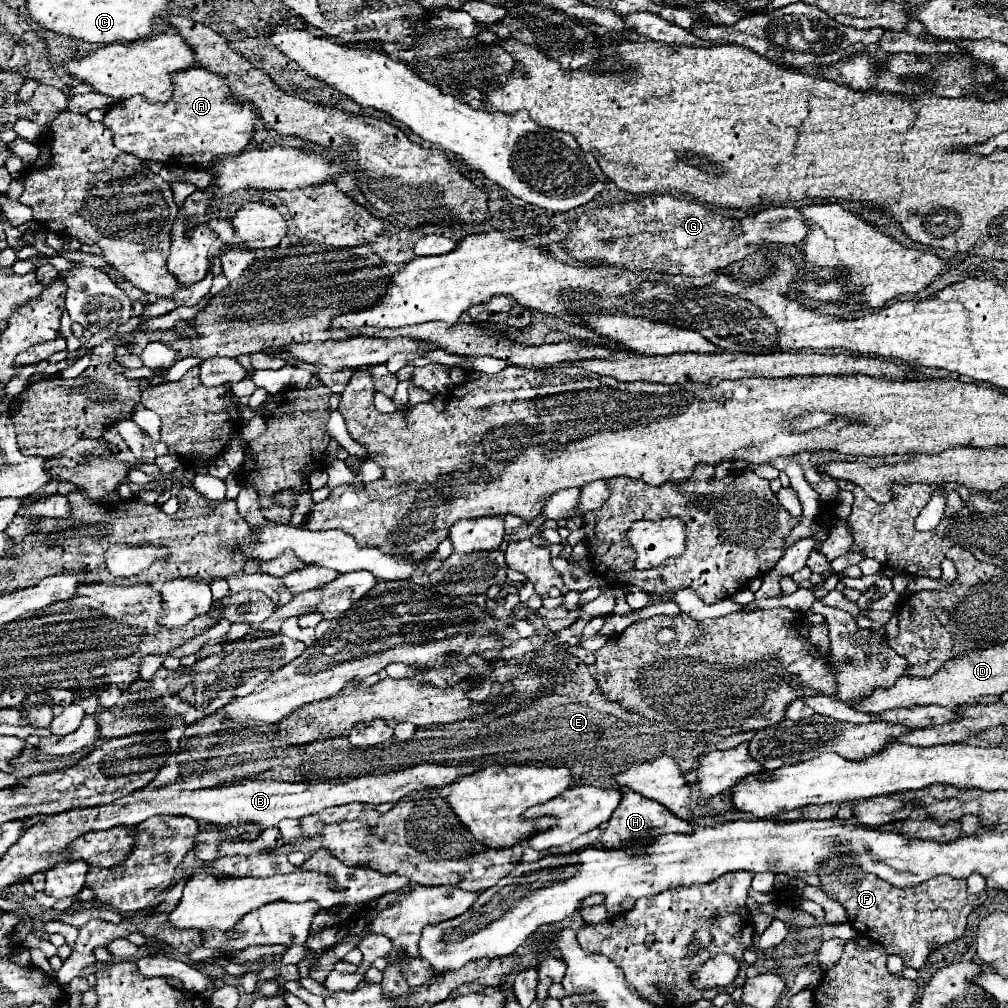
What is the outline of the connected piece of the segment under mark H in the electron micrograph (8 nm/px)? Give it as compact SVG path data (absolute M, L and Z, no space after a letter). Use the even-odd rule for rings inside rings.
M626 791L622 795L620 805L616 807L616 811L612 813L612 817L608 819L604 833L602 833L602 845L604 849L624 849L624 851L642 851L646 847L650 847L654 843L654 839L658 839L664 833L692 833L692 823L678 819L676 815L672 815L664 805L642 797L636 791Z

